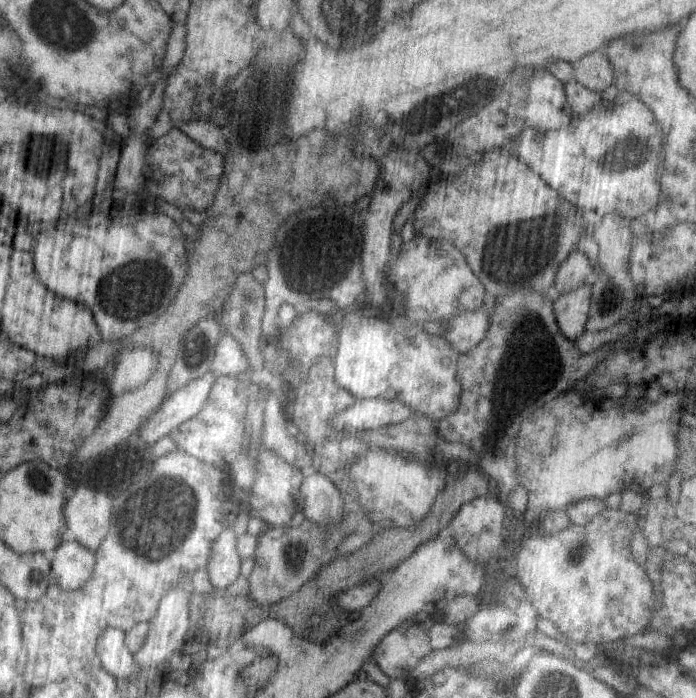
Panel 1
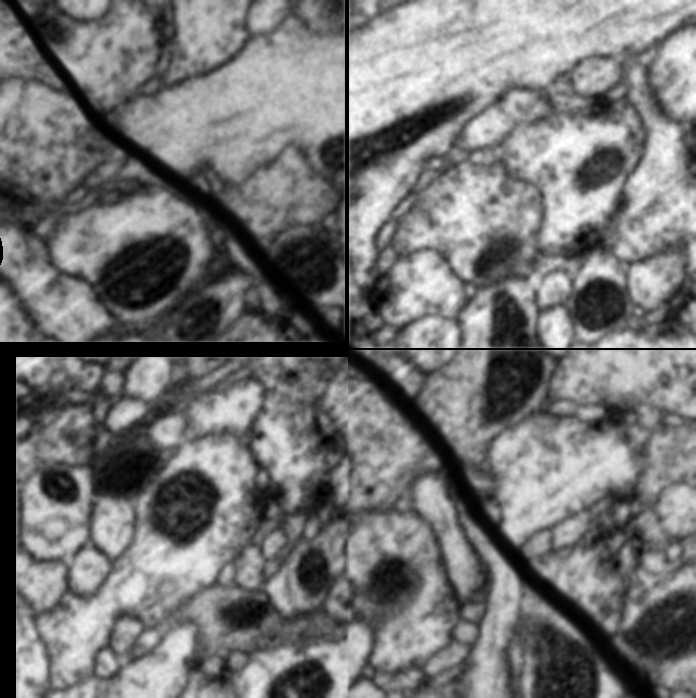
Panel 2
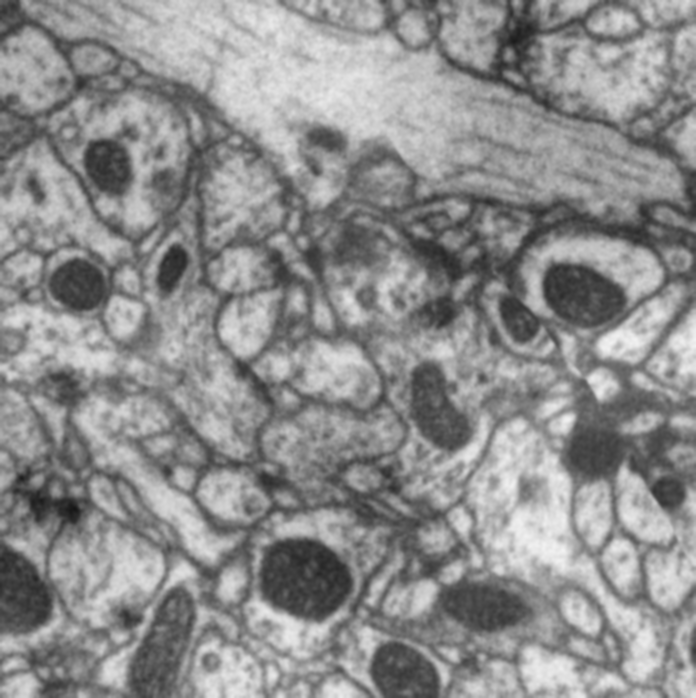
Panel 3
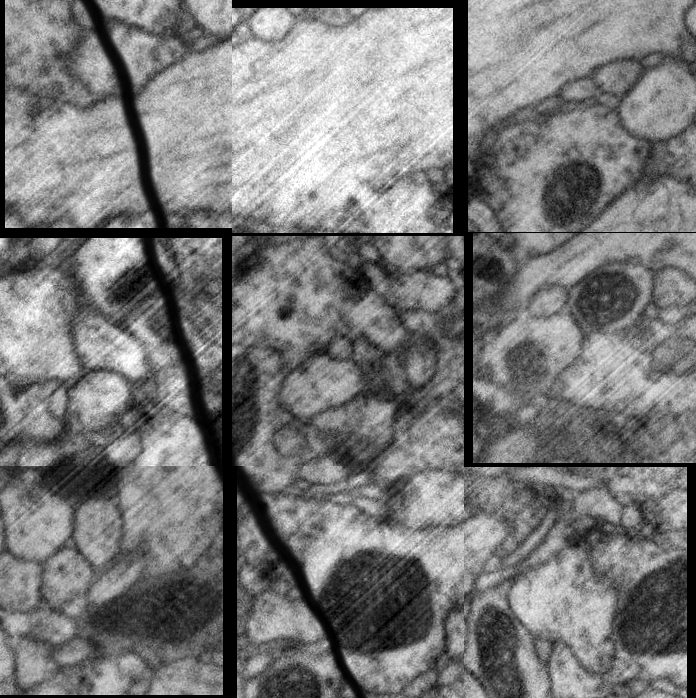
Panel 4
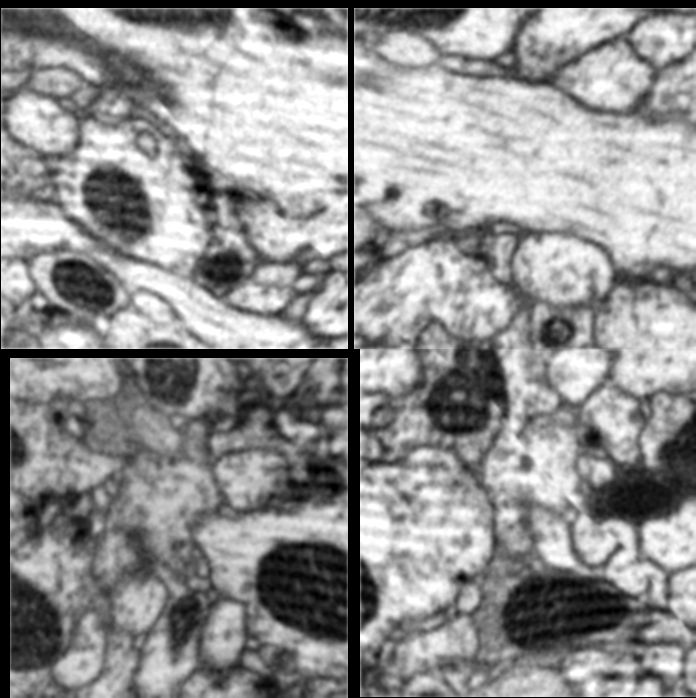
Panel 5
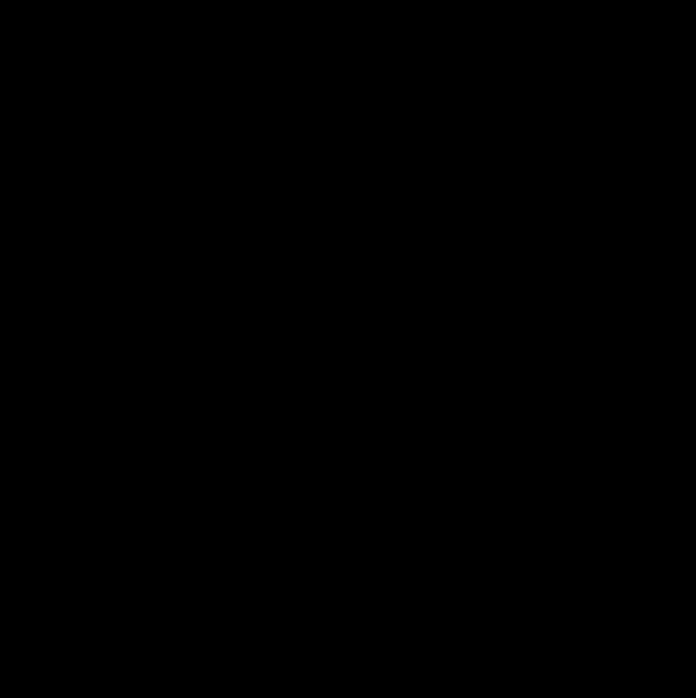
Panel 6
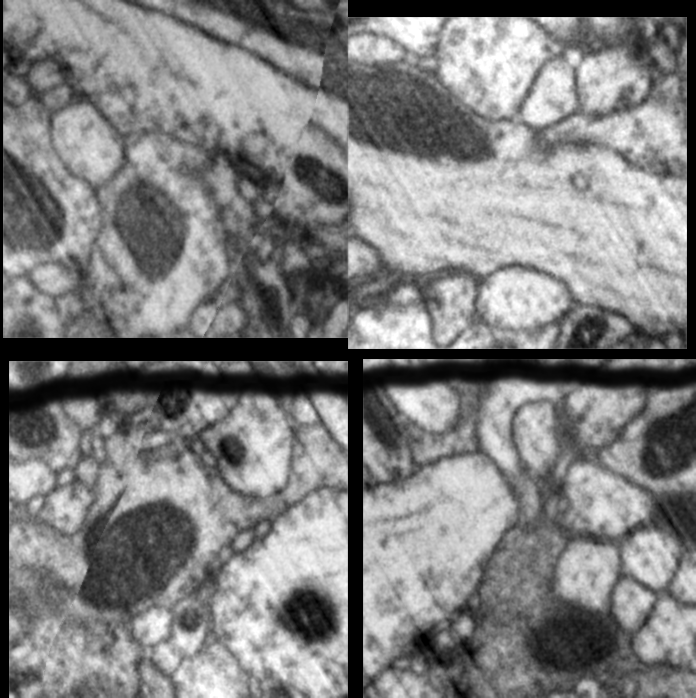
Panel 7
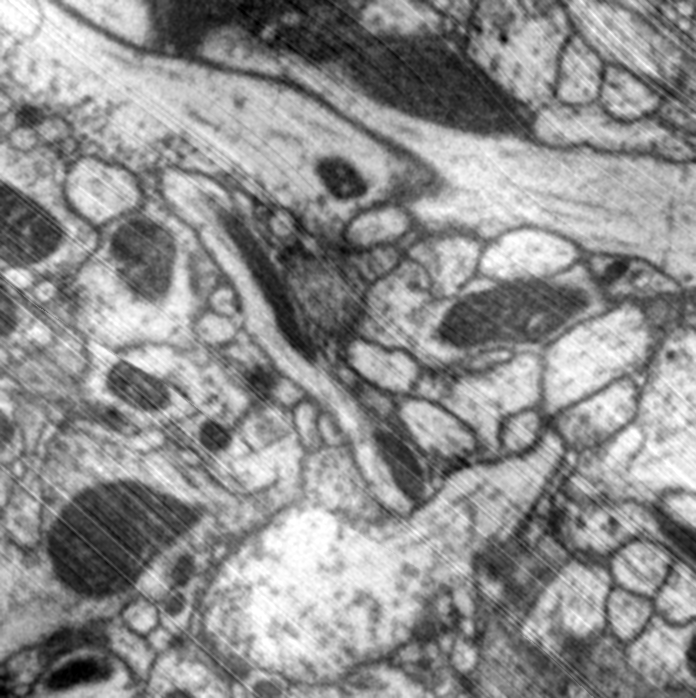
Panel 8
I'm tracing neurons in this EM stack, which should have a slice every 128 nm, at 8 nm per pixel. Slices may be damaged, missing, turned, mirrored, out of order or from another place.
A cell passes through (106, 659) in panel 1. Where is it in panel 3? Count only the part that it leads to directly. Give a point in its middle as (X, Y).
(583, 616)

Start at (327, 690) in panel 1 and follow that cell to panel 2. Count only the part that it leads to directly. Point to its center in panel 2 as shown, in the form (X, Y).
(291, 688)

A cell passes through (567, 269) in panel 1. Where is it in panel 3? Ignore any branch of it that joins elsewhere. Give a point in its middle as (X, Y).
(125, 279)

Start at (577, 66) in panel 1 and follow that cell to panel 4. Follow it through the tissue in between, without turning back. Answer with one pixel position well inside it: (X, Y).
(618, 77)

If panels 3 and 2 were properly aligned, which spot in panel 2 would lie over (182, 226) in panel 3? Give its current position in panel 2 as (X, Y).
(489, 244)

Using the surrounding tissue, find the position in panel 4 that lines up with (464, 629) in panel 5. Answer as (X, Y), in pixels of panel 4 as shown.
(261, 620)

